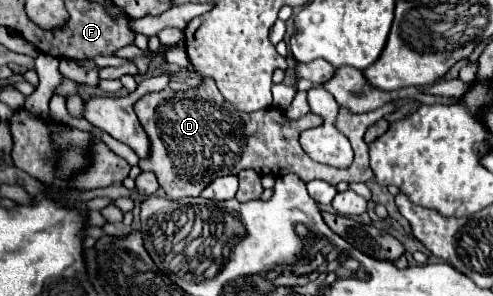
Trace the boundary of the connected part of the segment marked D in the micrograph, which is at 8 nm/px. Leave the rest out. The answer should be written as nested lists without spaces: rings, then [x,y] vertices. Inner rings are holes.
[[[204,78],[200,86],[186,92],[174,92],[170,88],[162,92],[148,92],[134,104],[134,112],[152,144],[148,158],[140,160],[138,166],[144,172],[154,172],[166,196],[172,200],[200,196],[200,192],[212,180],[226,174],[238,174],[246,168],[252,168],[258,174],[294,172],[304,182],[324,180],[334,186],[342,180],[368,182],[374,174],[368,164],[368,144],[364,144],[364,132],[370,124],[378,122],[394,110],[394,104],[384,104],[382,108],[364,114],[352,114],[346,108],[340,108],[334,124],[336,128],[342,128],[342,134],[350,140],[354,162],[344,170],[330,168],[326,164],[314,162],[298,144],[300,132],[316,126],[316,114],[310,112],[298,120],[288,120],[284,110],[274,106],[258,112],[236,112],[236,108],[232,108],[232,104],[228,104],[218,92],[214,80]]]

